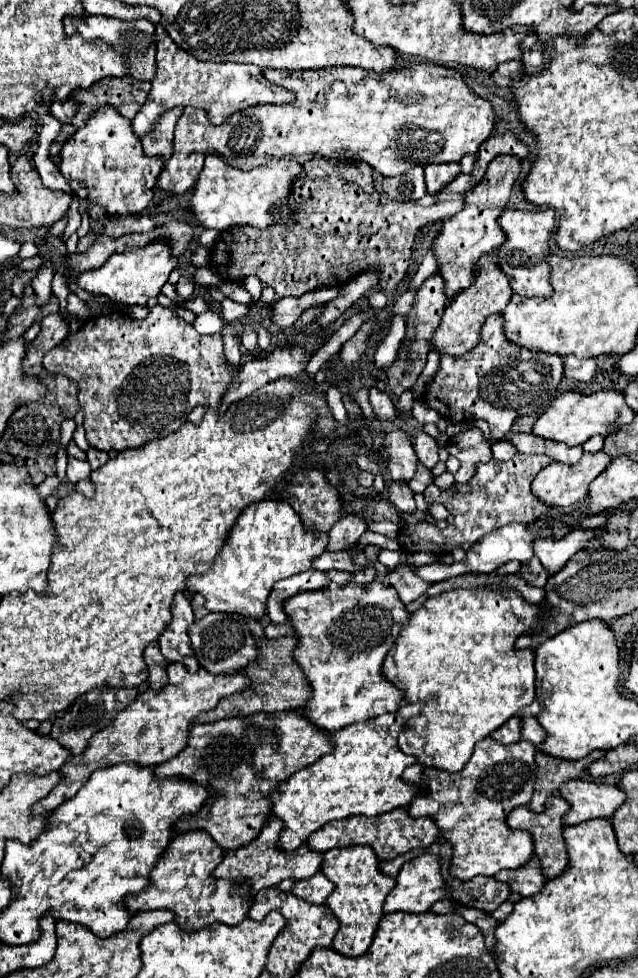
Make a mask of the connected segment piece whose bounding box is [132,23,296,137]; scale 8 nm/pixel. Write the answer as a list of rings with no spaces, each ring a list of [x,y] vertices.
[[[158,23],[156,25],[156,63],[158,63],[158,73],[156,73],[156,79],[152,79],[152,91],[144,103],[144,107],[136,113],[136,117],[132,119],[132,127],[136,131],[138,137],[142,137],[144,133],[148,133],[152,129],[152,125],[158,121],[158,117],[166,111],[166,109],[172,109],[174,105],[192,105],[192,107],[198,107],[198,109],[204,109],[208,111],[208,117],[212,123],[220,125],[224,119],[228,119],[234,111],[242,111],[246,107],[252,107],[252,105],[262,105],[262,103],[294,103],[296,95],[294,91],[282,87],[282,85],[276,85],[272,81],[268,81],[262,73],[262,69],[258,69],[256,65],[238,65],[238,63],[210,63],[210,61],[198,61],[196,57],[192,57],[188,51],[180,49],[172,39],[170,35],[166,33],[166,29]]]

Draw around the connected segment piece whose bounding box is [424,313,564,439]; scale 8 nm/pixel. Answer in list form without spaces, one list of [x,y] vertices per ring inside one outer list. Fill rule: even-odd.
[[[492,313],[484,327],[480,343],[464,355],[442,355],[440,369],[428,385],[424,403],[440,409],[442,417],[452,421],[484,419],[490,425],[494,439],[504,439],[516,417],[540,415],[552,399],[564,375],[562,357],[556,353],[532,351],[516,345],[504,335],[504,315]]]

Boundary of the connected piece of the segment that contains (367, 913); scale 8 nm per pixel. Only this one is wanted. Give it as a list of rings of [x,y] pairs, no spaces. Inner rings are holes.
[[[368,845],[330,849],[324,855],[322,873],[336,885],[334,893],[326,899],[326,905],[340,919],[340,929],[334,937],[332,949],[346,957],[364,955],[374,939],[378,923],[384,915],[384,899],[394,889],[396,879],[380,871],[380,859]]]

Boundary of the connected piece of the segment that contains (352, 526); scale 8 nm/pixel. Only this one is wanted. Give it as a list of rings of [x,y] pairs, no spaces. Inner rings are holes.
[[[348,513],[340,517],[334,527],[330,529],[330,541],[328,541],[328,551],[344,551],[360,539],[360,535],[366,531],[366,521],[358,517],[356,513]]]

